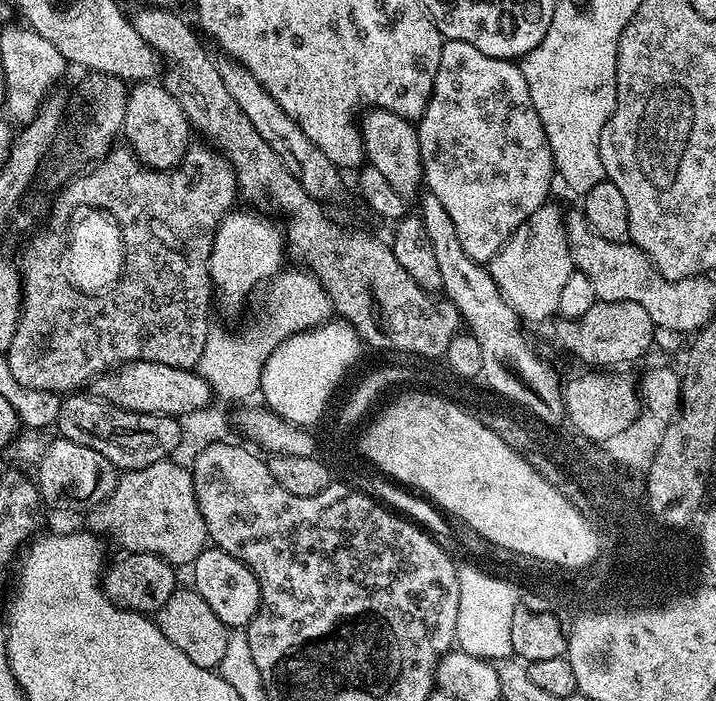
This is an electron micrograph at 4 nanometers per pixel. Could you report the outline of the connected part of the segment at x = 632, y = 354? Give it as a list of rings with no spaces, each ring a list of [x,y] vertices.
[[[599,301],[582,318],[557,319],[556,336],[560,344],[572,356],[577,356],[586,366],[600,370],[612,370],[615,364],[632,364],[654,348],[654,325],[650,314],[638,306],[638,302]]]

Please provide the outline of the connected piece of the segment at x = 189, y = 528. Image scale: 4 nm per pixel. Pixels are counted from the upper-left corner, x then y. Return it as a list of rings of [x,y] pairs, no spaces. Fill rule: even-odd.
[[[175,459],[159,460],[145,468],[134,468],[125,471],[116,481],[116,540],[124,547],[125,553],[153,552],[161,556],[173,566],[191,566],[196,561],[198,554],[203,552],[209,543],[206,522],[202,518],[202,510],[198,510],[196,491],[192,481],[191,471],[180,464],[175,464]]]

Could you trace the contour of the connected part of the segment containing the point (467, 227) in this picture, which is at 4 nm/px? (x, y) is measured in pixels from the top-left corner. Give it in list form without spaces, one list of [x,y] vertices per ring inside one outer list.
[[[445,40],[442,46],[442,62],[438,62],[438,74],[434,78],[432,97],[426,110],[420,115],[416,133],[424,167],[423,183],[427,191],[432,192],[434,198],[438,198],[438,202],[442,202],[446,214],[450,214],[451,220],[454,221],[454,230],[458,230],[458,242],[462,242],[462,250],[466,250],[466,254],[472,260],[481,262],[492,260],[494,254],[498,254],[498,250],[512,237],[514,230],[518,230],[518,226],[522,226],[522,222],[526,222],[526,218],[544,206],[549,199],[548,191],[552,188],[552,180],[554,181],[552,151],[550,142],[546,138],[546,130],[542,130],[538,110],[534,110],[534,102],[530,102],[530,86],[526,86],[526,78],[522,74],[519,63],[482,54],[482,50],[478,50],[478,46],[470,46],[470,42]]]

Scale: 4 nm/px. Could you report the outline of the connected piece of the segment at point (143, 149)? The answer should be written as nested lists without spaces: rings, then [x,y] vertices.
[[[136,82],[131,85],[122,136],[127,147],[148,168],[174,168],[184,157],[190,143],[190,125],[182,106],[178,106],[178,98],[170,94],[160,82]]]

